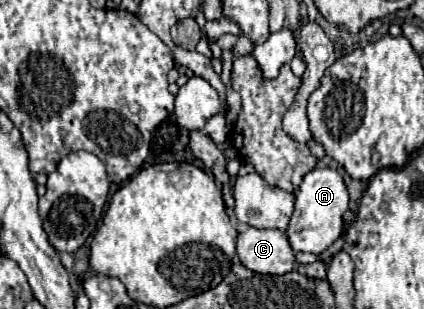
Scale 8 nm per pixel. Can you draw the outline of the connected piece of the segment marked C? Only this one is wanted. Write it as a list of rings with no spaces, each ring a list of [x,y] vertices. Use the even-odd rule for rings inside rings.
[[[248,227],[238,235],[238,257],[254,273],[284,275],[294,269],[294,251],[280,229]]]

